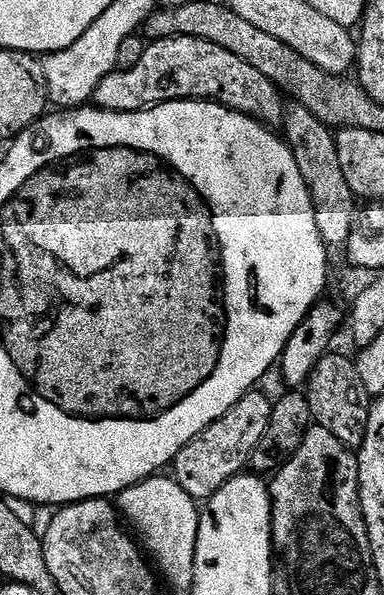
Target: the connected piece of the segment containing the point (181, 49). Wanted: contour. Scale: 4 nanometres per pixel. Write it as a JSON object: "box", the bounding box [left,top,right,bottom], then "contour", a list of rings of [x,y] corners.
{"box":[91,38,287,126],"contour":[[[199,38],[152,41],[131,70],[114,70],[107,74],[91,100],[106,112],[139,112],[146,106],[164,104],[167,100],[211,100],[266,126],[280,125],[287,107],[281,89],[263,78],[255,66],[247,66],[247,62],[235,58],[231,50],[223,50],[223,46]]]}

